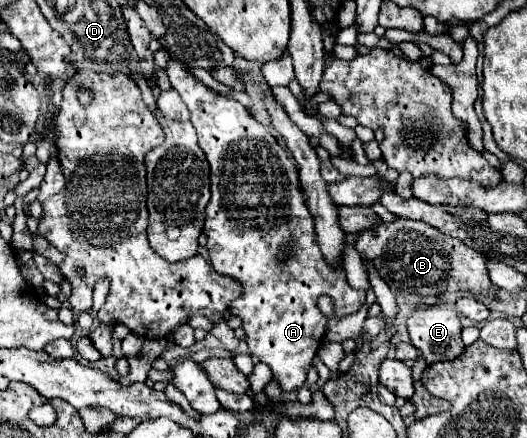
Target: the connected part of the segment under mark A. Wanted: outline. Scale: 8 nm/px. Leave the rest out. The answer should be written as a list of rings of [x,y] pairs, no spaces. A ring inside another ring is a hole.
[[[177,59],[169,61],[167,75],[171,85],[179,91],[181,99],[191,111],[191,123],[195,125],[195,131],[199,135],[199,147],[205,151],[211,165],[211,201],[205,209],[209,261],[217,273],[239,281],[243,287],[243,295],[229,305],[229,311],[231,315],[243,319],[245,341],[251,349],[251,355],[271,367],[273,381],[281,387],[281,391],[287,393],[299,389],[305,385],[311,359],[321,347],[327,329],[327,319],[319,311],[317,299],[321,295],[331,297],[335,317],[345,317],[355,313],[365,303],[365,293],[355,291],[347,283],[343,269],[331,269],[329,263],[323,259],[315,243],[313,217],[297,183],[297,167],[279,147],[267,127],[257,123],[241,103],[215,95],[213,89],[205,87],[199,79],[189,75]],[[287,243],[291,243],[293,249],[291,259],[287,263],[279,263],[277,255]]]

